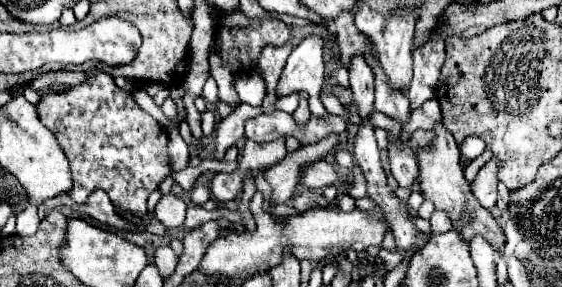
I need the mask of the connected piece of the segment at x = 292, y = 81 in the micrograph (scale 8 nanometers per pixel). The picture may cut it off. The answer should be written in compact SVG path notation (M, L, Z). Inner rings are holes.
M319 35L305 37L291 51L277 85L277 95L289 95L293 91L309 93L309 109L313 117L323 117L327 113L327 109L319 101L319 93L325 81L323 47L325 47L323 37Z

